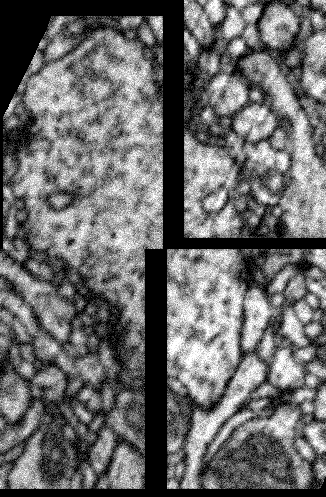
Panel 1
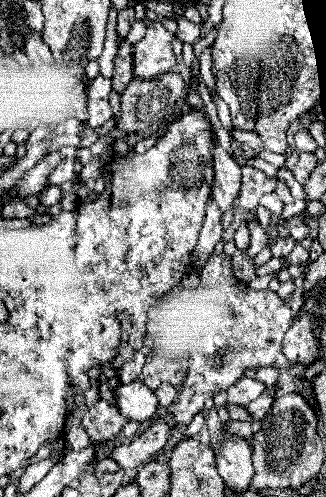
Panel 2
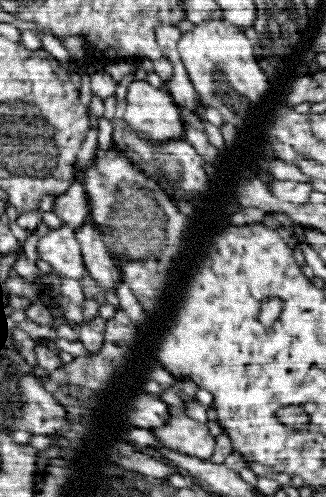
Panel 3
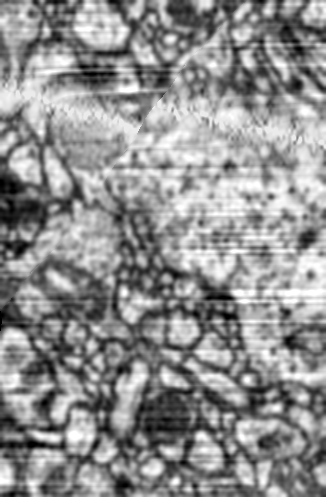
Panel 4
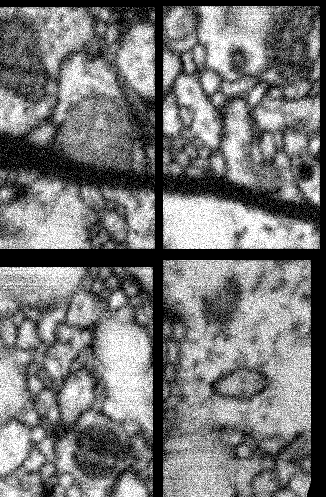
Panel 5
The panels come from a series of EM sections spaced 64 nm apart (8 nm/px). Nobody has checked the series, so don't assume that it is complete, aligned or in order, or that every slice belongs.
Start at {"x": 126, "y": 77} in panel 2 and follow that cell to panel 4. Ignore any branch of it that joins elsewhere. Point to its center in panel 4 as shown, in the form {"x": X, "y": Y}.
{"x": 143, "y": 50}

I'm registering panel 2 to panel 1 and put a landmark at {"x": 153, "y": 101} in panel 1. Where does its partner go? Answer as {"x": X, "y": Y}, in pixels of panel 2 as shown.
{"x": 44, "y": 425}

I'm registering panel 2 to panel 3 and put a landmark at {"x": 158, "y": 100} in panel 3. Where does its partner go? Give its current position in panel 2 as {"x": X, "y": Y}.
{"x": 141, "y": 48}

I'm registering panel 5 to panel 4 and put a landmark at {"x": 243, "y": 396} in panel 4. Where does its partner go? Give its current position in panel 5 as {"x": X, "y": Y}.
{"x": 173, "y": 437}

